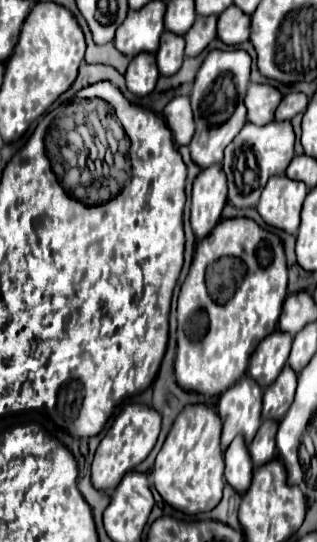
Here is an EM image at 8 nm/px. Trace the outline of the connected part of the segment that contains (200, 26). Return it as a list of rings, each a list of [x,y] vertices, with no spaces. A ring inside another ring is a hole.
[[[198,16],[194,26],[186,32],[186,56],[198,56],[216,38],[216,18]]]

